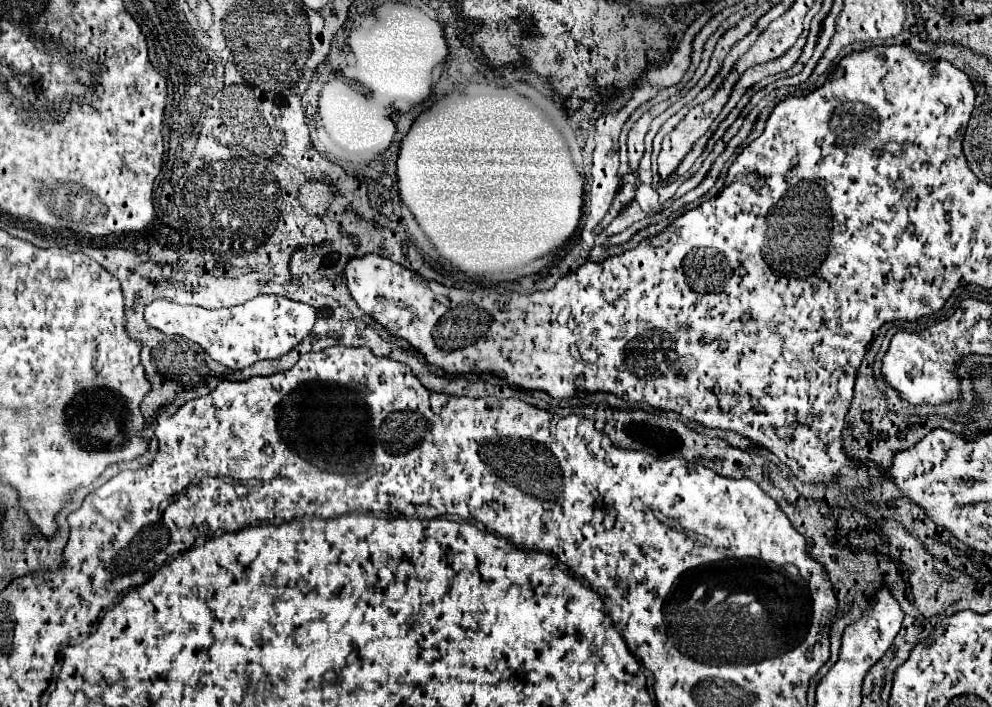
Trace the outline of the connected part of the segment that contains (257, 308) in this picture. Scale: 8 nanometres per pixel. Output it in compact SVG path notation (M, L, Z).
M257 295L245 305L229 309L203 309L175 305L171 301L153 301L145 307L145 321L167 335L183 335L199 343L217 363L229 369L243 369L261 359L277 359L291 351L311 333L315 309L277 295Z

